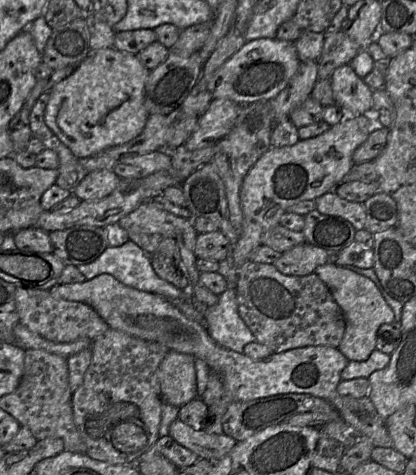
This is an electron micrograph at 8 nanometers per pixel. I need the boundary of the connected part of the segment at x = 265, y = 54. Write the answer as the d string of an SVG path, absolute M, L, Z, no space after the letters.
M277 38L248 41L232 55L208 83L212 98L227 98L240 105L275 98L297 72L300 60L294 42Z

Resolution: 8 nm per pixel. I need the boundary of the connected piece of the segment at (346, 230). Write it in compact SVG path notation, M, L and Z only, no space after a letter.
M314 209L304 215L305 224L302 233L306 242L323 248L328 252L339 252L355 241L356 229L347 220L321 214Z

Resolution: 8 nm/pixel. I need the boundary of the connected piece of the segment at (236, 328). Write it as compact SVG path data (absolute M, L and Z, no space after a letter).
M228 287L218 297L218 302L213 306L209 306L205 312L207 331L211 338L219 345L242 353L245 345L256 341L256 338L239 314L235 287Z

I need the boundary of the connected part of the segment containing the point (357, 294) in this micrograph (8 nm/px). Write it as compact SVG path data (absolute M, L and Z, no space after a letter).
M336 263L318 266L314 273L326 284L340 306L346 322L344 336L337 347L349 361L364 361L376 349L376 339L382 324L394 321L394 312L369 278Z

